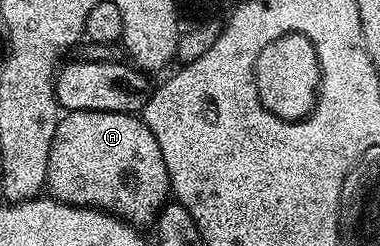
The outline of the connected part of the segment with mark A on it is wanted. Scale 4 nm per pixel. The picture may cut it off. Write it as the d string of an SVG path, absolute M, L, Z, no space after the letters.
M71 110L59 119L50 148L46 186L51 197L60 202L106 210L137 228L144 228L147 222L155 223L157 214L170 198L166 160L162 160L162 148L158 148L154 132L137 115L98 110Z

